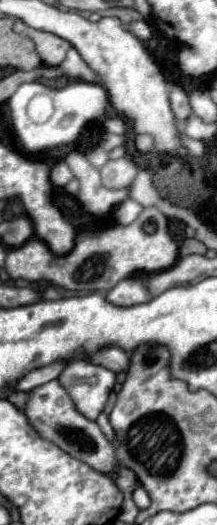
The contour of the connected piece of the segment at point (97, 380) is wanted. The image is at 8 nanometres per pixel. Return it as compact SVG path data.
M72 360L58 376L58 382L68 390L76 410L86 418L96 420L106 406L116 376L112 370L92 364L90 360Z

